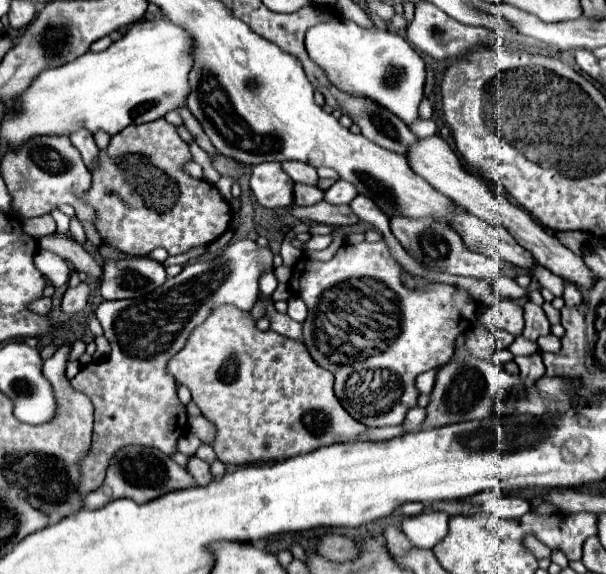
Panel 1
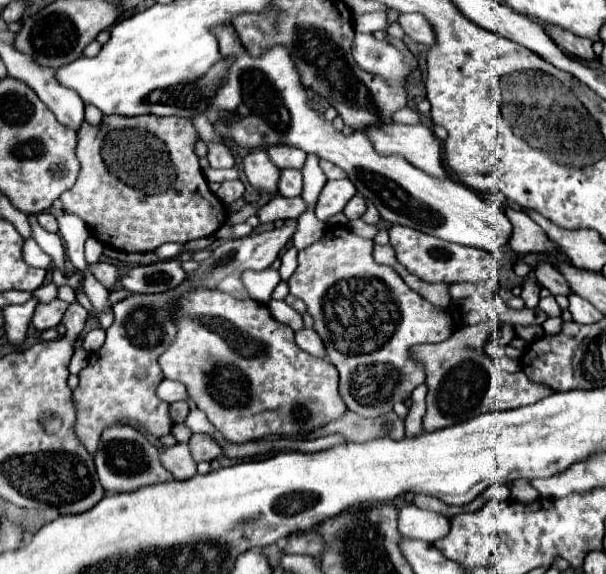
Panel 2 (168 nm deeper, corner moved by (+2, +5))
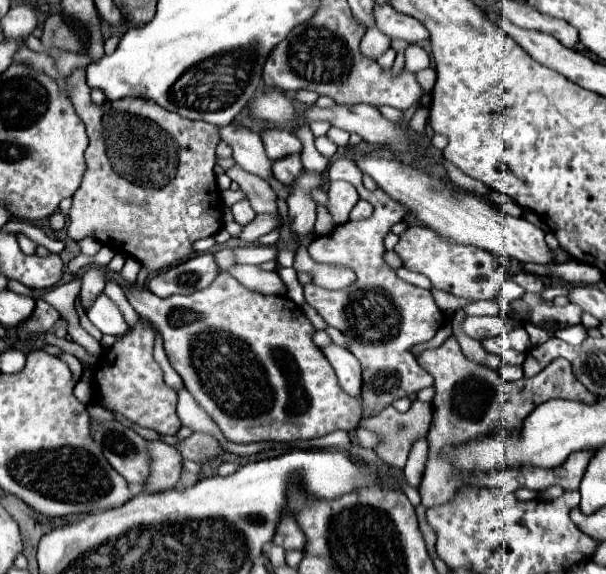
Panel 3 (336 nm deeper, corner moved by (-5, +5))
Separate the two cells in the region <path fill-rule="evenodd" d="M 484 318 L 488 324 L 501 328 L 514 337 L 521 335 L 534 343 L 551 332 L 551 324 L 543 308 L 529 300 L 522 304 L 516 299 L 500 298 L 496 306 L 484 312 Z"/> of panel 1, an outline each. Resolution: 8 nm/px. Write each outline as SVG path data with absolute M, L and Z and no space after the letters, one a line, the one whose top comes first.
M500 298L496 306L492 306L484 312L484 318L488 320L488 324L501 328L501 330L509 332L514 337L521 335L525 326L523 304L516 299Z
M526 300L523 304L523 318L525 326L522 330L521 336L526 340L537 343L538 338L550 334L550 322L546 317L546 313L539 305Z

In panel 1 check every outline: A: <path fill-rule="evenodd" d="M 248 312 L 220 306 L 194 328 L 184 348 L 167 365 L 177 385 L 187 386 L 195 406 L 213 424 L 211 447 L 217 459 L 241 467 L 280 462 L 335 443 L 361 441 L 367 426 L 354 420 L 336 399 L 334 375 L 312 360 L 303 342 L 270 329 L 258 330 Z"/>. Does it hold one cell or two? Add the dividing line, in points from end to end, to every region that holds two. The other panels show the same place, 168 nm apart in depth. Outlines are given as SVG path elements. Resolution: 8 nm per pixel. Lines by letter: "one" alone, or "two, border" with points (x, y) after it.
A: one

